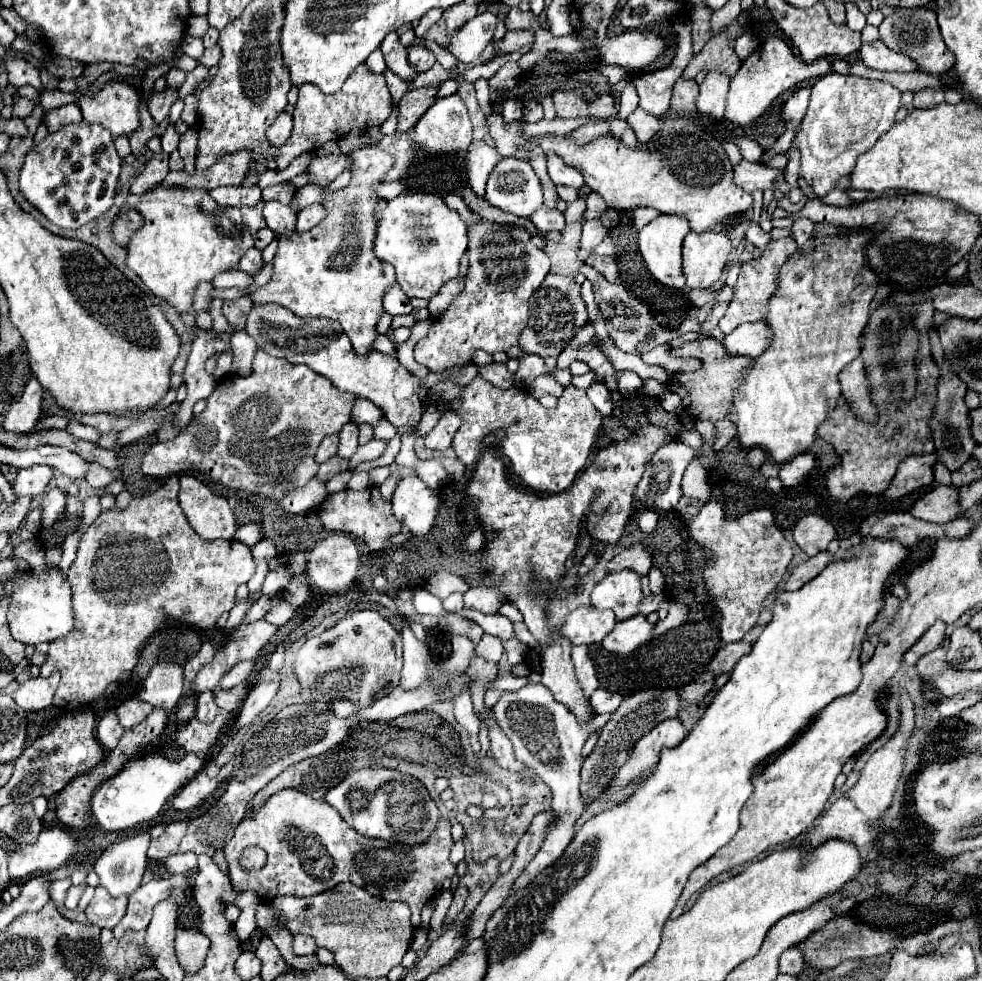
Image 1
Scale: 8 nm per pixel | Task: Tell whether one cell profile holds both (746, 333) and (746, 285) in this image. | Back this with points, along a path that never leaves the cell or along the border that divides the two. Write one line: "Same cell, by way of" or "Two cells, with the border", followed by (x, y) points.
Two cells, with the border (726, 335), (731, 334), (731, 332), (741, 324), (764, 320)

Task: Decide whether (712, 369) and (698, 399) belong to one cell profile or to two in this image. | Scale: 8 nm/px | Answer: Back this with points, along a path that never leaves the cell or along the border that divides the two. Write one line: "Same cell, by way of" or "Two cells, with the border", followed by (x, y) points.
Same cell, by way of (704, 385)

